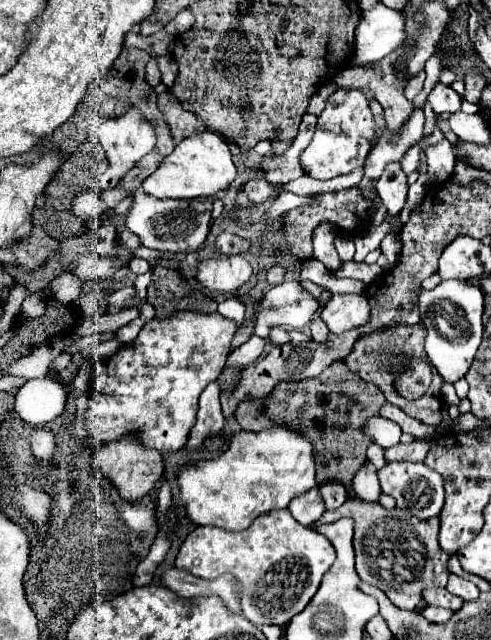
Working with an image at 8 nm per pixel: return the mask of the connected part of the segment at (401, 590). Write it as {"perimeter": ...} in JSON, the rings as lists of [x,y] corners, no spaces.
{"perimeter":[[[348,497],[346,503],[334,511],[324,511],[314,525],[334,523],[342,517],[354,519],[354,553],[356,553],[356,573],[362,581],[380,587],[386,597],[398,609],[414,611],[422,601],[420,591],[426,587],[446,587],[448,581],[448,559],[438,545],[440,521],[438,517],[430,517],[426,521],[408,515],[400,509],[384,509],[380,503],[368,503],[356,497]]]}

